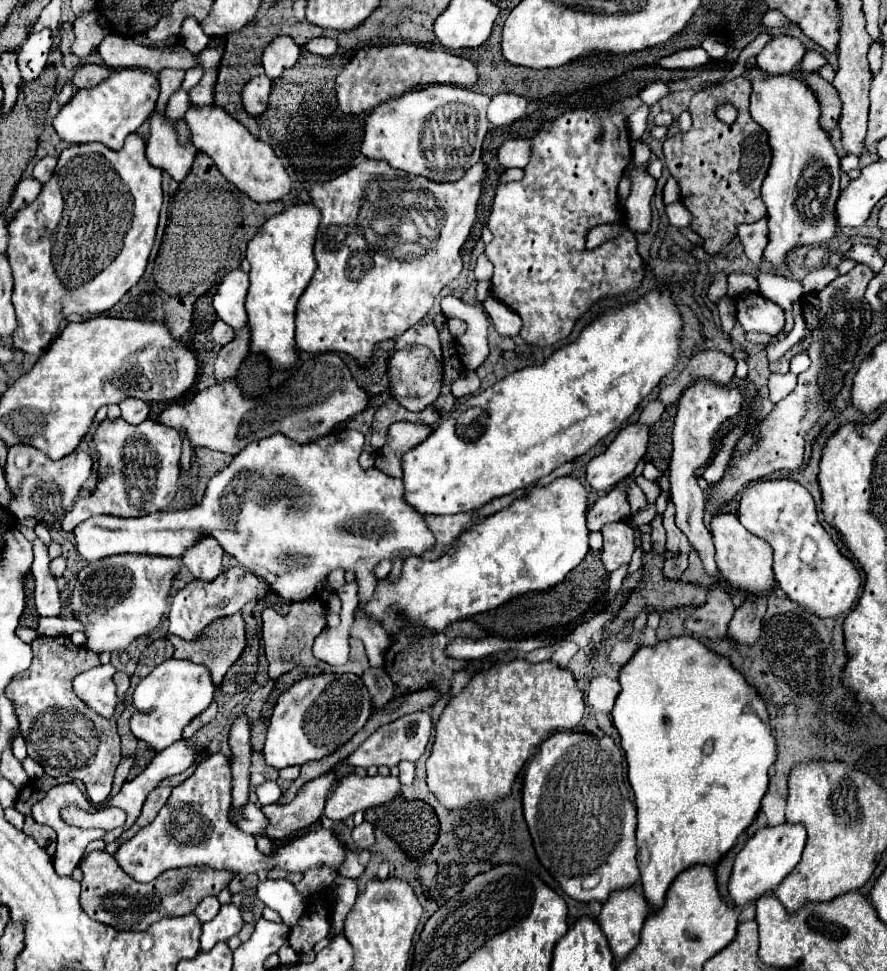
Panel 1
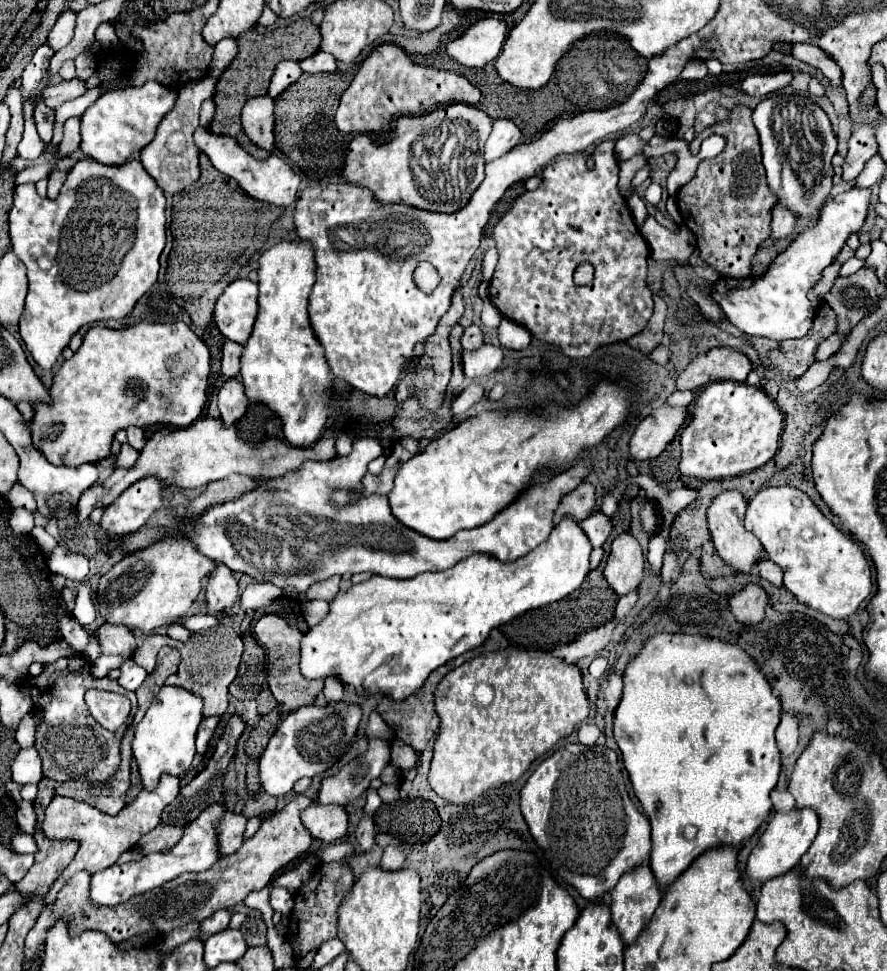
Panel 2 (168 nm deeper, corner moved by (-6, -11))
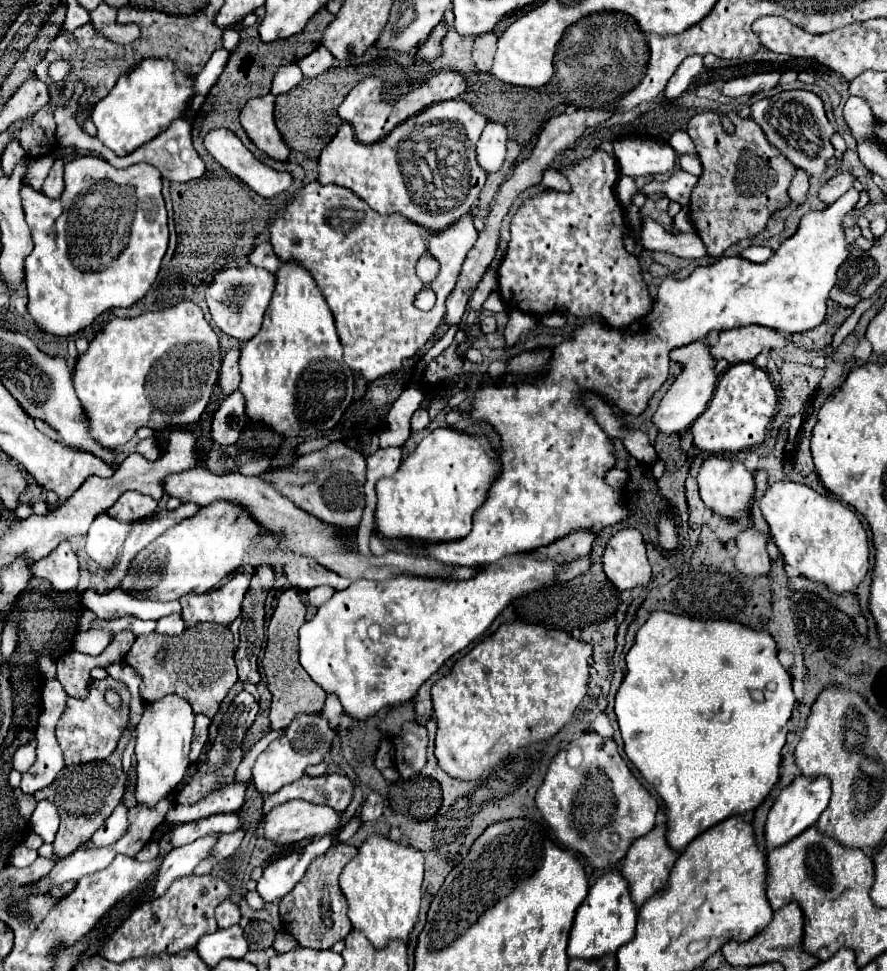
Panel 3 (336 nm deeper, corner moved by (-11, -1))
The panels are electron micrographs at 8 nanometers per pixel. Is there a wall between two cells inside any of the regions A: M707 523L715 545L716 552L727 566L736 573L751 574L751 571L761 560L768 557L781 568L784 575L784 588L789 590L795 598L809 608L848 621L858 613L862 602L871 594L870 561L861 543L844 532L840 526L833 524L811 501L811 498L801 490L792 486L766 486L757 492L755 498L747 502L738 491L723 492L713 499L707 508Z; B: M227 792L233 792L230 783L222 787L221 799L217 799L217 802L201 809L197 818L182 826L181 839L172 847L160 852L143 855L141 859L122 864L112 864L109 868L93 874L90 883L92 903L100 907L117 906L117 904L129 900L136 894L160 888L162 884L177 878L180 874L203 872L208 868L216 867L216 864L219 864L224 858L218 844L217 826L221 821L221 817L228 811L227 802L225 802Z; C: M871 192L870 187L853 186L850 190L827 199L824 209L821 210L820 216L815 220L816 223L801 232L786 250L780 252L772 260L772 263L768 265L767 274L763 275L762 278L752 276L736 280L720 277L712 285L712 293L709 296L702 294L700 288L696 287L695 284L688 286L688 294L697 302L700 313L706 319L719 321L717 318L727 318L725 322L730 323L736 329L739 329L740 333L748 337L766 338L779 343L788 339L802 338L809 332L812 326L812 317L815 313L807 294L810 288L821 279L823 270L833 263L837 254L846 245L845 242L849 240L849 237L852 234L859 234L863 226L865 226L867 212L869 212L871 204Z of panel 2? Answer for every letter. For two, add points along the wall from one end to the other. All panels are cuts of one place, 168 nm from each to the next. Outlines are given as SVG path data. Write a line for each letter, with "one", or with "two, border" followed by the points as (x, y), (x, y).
A: two, border (748, 502), (743, 526), (760, 541), (766, 556)
B: one
C: one

